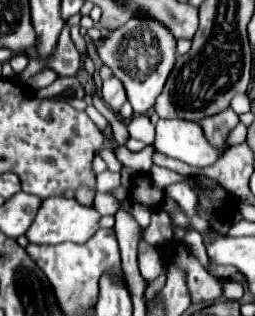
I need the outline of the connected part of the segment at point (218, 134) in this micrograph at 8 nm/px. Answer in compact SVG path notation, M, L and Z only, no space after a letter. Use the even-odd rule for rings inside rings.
M226 108L224 112L216 114L216 116L206 116L200 126L204 130L204 134L208 136L210 144L222 148L224 140L228 136L228 132L238 124L238 114L232 108Z

